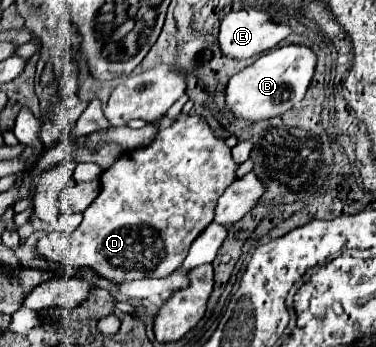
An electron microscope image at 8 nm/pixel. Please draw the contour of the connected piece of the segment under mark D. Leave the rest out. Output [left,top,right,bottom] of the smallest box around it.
[37,115,237,281]

